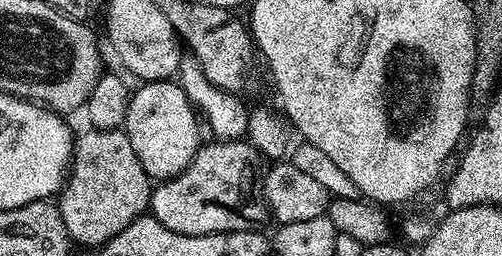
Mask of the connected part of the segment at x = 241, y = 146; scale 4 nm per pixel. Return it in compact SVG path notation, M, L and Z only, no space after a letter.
M242 138L213 143L203 143L182 173L171 180L161 181L151 191L149 215L156 217L176 234L207 236L217 232L249 232L255 227L254 220L267 215L263 197L256 191L256 180L254 184L254 160L259 159L258 151Z

